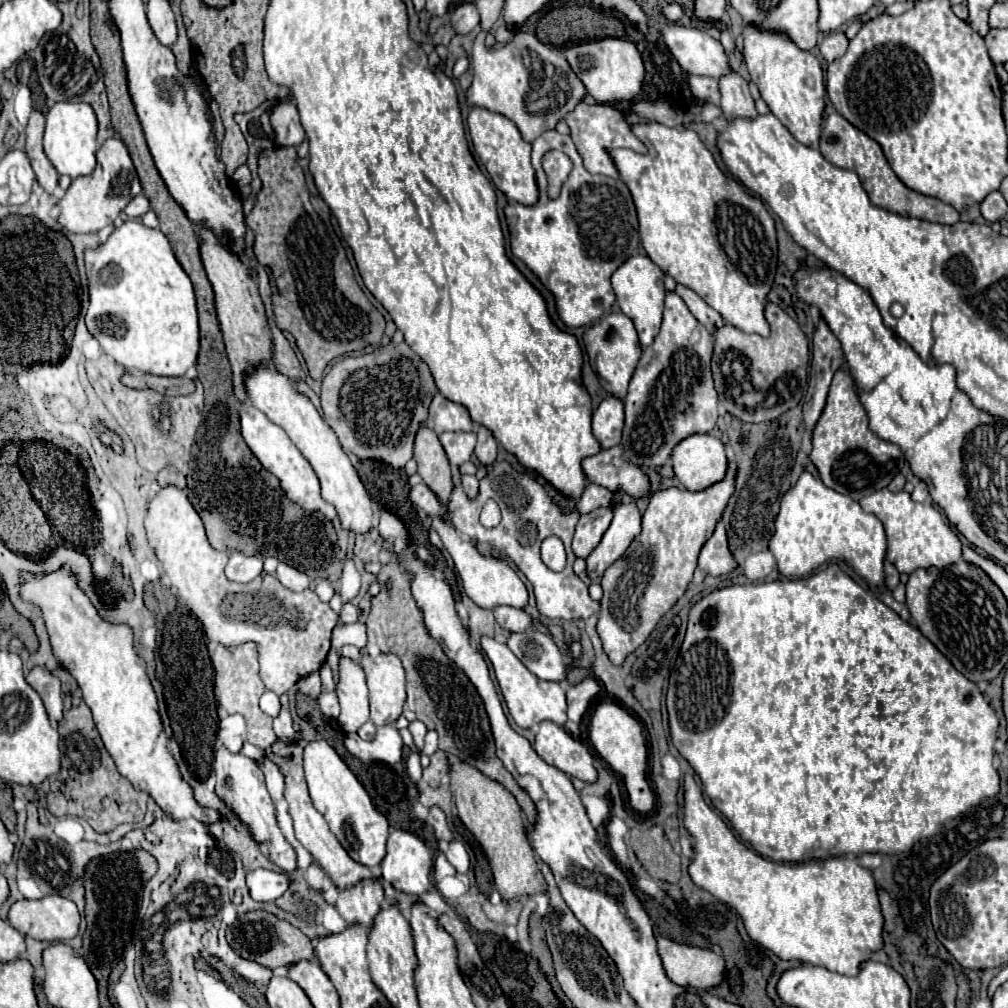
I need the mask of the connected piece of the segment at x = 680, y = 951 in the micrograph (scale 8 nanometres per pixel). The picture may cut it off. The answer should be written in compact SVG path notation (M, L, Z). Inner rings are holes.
M658 937L658 953L666 975L676 985L708 991L722 983L724 959L710 949L690 947L674 943L668 937Z

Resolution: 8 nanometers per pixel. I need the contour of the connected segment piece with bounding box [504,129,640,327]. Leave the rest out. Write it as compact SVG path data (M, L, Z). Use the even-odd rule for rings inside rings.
M554 129L544 131L532 143L532 165L540 187L538 203L534 207L508 203L504 209L506 219L514 221L510 223L512 253L554 293L558 313L568 327L592 325L608 313L616 301L610 275L620 263L638 253L638 219L632 195L620 179L588 173L582 167L572 137L560 135ZM550 149L564 151L574 165L556 199L548 197L548 179L542 169L542 157Z

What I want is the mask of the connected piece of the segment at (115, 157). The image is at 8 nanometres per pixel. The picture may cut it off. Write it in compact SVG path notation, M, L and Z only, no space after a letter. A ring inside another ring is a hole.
M118 135L104 141L104 145L96 153L96 159L102 169L102 177L92 179L92 175L84 175L84 177L74 179L70 189L66 191L66 197L58 203L62 209L62 215L58 221L72 233L90 233L90 231L98 231L102 227L112 225L114 219L122 213L122 209L138 193L142 193L140 179L136 175L132 159L130 159L128 147L124 145L124 141Z

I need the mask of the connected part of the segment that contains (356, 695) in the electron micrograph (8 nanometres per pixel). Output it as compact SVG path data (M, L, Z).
M340 655L338 661L338 685L336 685L336 695L340 699L340 715L338 723L342 725L344 731L356 731L362 723L368 721L368 687L366 687L366 675L360 667L358 661L352 661L350 657Z

